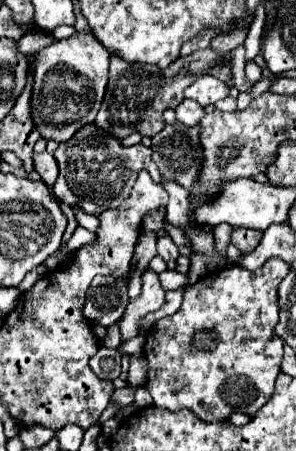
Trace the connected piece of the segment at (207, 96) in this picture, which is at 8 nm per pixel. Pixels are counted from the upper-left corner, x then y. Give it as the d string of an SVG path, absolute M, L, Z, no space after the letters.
M201 75L201 77L197 77L197 79L185 89L185 97L197 101L197 103L203 105L203 107L209 105L209 103L215 103L215 101L219 101L219 99L225 99L227 95L229 95L229 87L227 87L223 81L211 77L211 75Z

